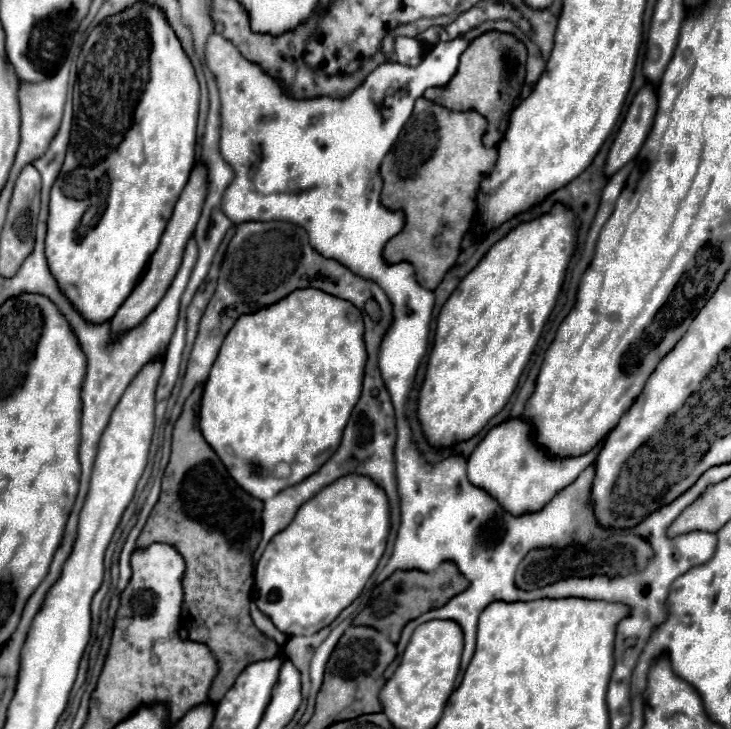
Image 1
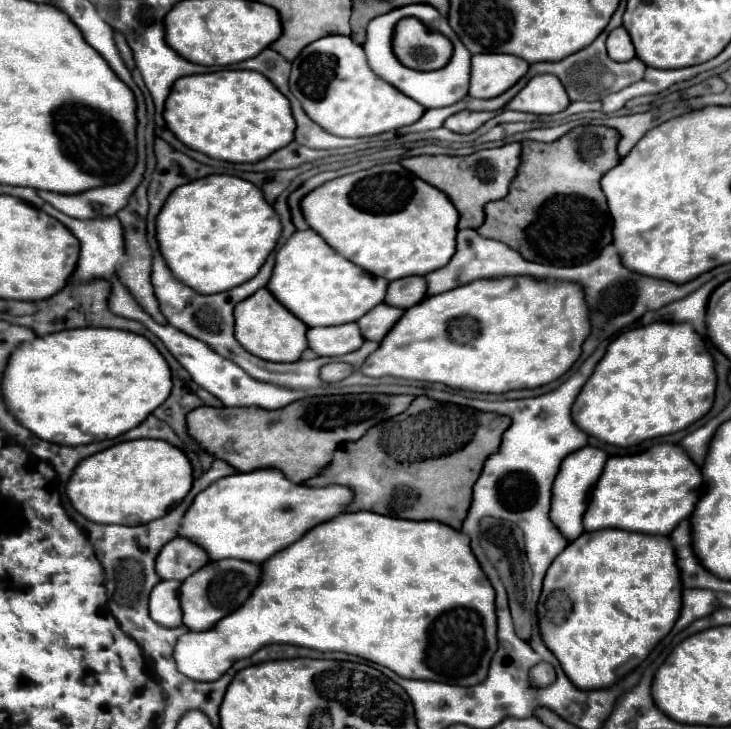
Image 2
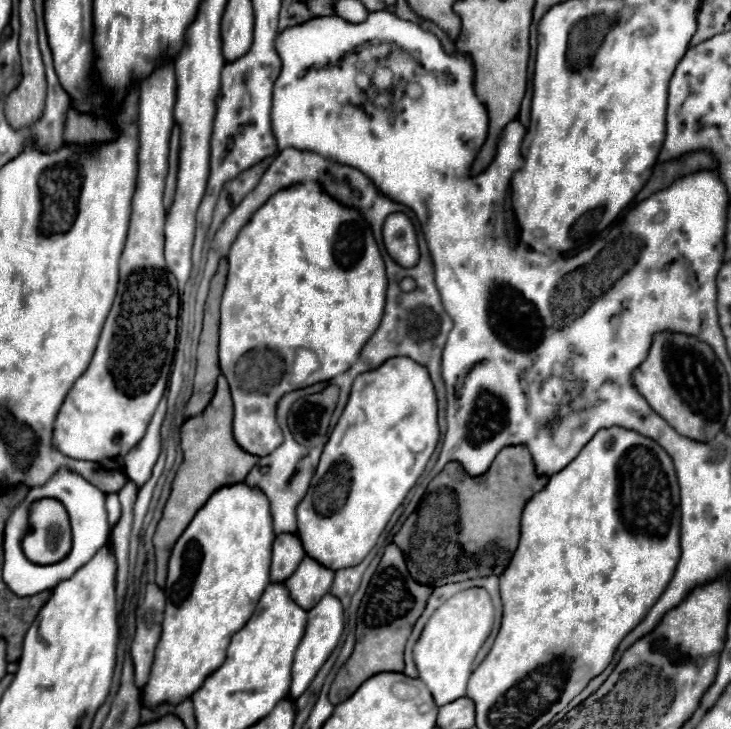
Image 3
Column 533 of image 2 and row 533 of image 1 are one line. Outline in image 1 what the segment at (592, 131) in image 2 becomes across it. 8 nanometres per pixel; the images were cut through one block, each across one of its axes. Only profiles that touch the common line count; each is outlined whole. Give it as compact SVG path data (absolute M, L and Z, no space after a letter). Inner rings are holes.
M198 384L194 392L188 396L184 410L174 426L172 454L162 478L162 492L144 524L144 532L140 534L136 546L146 548L152 542L164 542L164 544L172 544L184 556L186 576L184 576L182 614L184 614L184 622L188 620L190 640L206 644L214 654L214 658L218 660L218 674L212 680L210 694L208 694L208 698L216 702L222 700L222 696L230 690L230 686L236 682L236 678L248 664L264 658L274 658L280 652L280 648L278 644L274 644L274 640L264 636L250 618L250 592L254 586L252 552L256 550L262 538L262 500L250 496L232 480L222 460L204 440L198 428L202 388L204 386Z

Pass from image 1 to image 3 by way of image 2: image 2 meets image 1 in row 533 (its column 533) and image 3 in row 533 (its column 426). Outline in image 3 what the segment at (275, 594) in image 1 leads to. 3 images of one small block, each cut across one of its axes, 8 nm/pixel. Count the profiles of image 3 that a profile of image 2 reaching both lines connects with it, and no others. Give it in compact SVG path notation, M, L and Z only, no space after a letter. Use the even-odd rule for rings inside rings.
M406 356L390 358L380 368L364 372L354 380L348 404L334 426L316 468L316 476L310 482L310 492L298 504L298 536L304 544L304 552L330 570L350 568L360 564L368 552L376 546L394 510L404 502L410 488L422 476L434 448L438 444L438 406L434 386L428 370ZM318 502L326 510L334 510L330 516L322 516Z

